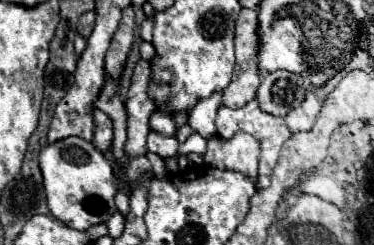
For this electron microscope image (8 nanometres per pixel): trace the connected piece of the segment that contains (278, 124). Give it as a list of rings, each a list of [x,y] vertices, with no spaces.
[[[251,100],[247,106],[239,108],[239,110],[233,110],[233,108],[227,108],[227,106],[219,106],[219,112],[217,112],[217,118],[215,118],[215,126],[217,126],[217,136],[221,138],[231,138],[235,132],[243,130],[243,132],[249,132],[251,136],[255,136],[261,144],[261,160],[259,160],[259,172],[257,172],[257,180],[255,180],[255,186],[257,190],[261,188],[267,188],[269,186],[269,178],[273,174],[273,166],[279,158],[279,150],[281,146],[285,144],[285,140],[291,136],[291,130],[287,130],[287,124],[283,118],[279,116],[273,116],[273,114],[267,114],[259,108],[257,100]]]

